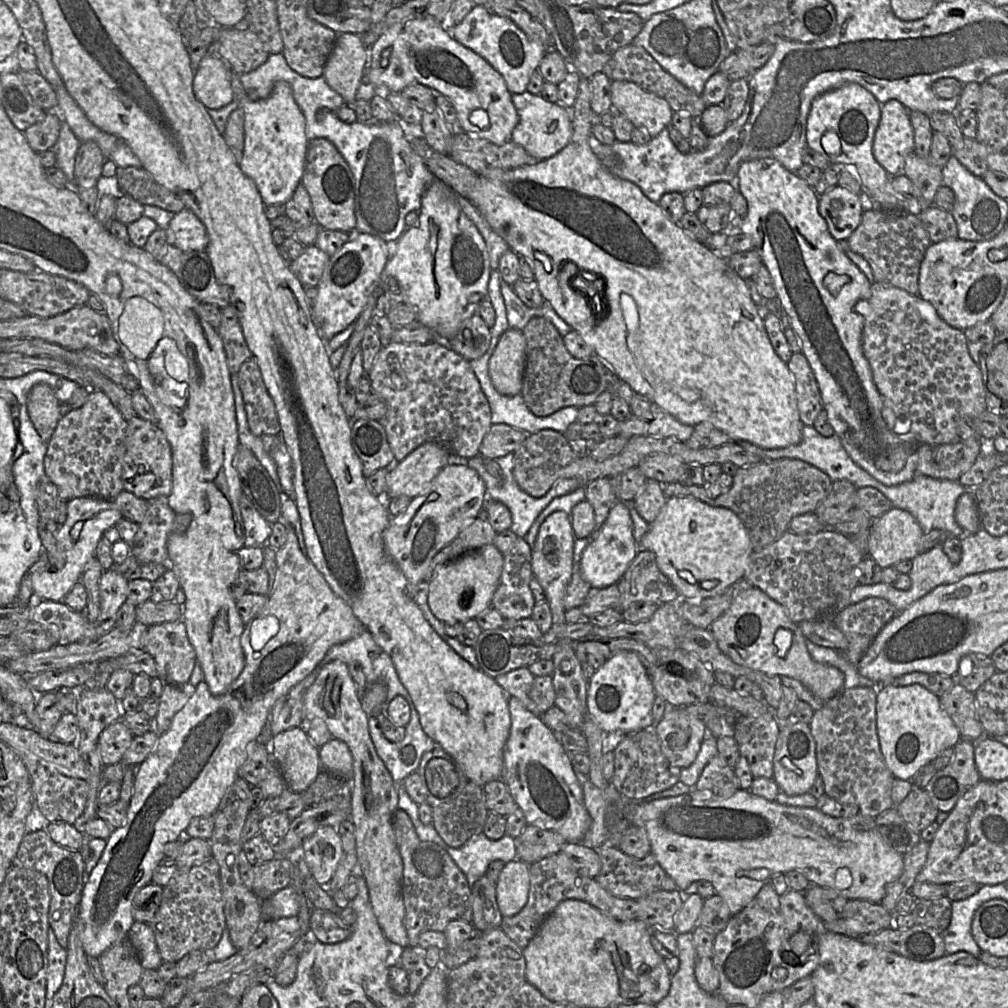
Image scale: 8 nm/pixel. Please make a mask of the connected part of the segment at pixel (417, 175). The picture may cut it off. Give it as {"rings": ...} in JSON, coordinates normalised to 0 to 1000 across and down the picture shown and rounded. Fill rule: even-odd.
{"rings":[[[280,53],[268,55],[266,60],[252,70],[238,73],[238,80],[242,88],[244,90],[254,90],[258,98],[267,96],[273,82],[279,79],[287,82],[291,90],[291,96],[303,115],[306,138],[308,140],[313,137],[325,138],[344,160],[352,179],[353,228],[358,231],[372,233],[383,240],[395,239],[402,231],[407,229],[407,211],[413,208],[420,208],[421,210],[422,191],[428,181],[433,178],[432,174],[410,149],[398,125],[397,118],[373,123],[359,121],[345,123],[339,121],[334,116],[334,110],[343,103],[339,95],[324,83],[321,76],[305,77],[290,69]],[[320,107],[326,108],[326,111],[321,119],[316,121],[314,112]]]}

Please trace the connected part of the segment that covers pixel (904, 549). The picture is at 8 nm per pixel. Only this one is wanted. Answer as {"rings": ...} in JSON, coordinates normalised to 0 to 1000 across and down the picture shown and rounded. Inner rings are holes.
{"rings":[[[885,504],[867,514],[861,535],[861,551],[875,563],[887,563],[895,556],[914,549],[918,527],[901,507]]]}

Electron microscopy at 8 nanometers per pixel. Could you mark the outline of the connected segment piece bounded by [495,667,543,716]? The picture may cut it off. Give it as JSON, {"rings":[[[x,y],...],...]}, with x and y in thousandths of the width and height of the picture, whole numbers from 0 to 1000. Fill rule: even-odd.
{"rings":[[[517,662],[491,673],[504,690],[512,691],[520,701],[533,710],[538,710],[530,695],[525,690],[531,671],[524,662]]]}

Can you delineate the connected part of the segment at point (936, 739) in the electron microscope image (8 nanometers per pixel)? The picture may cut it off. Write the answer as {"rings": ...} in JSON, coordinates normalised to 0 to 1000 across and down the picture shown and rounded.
{"rings":[[[916,679],[876,680],[871,685],[871,705],[876,747],[888,772],[905,773],[914,761],[955,732],[948,712],[935,699],[935,691]]]}

